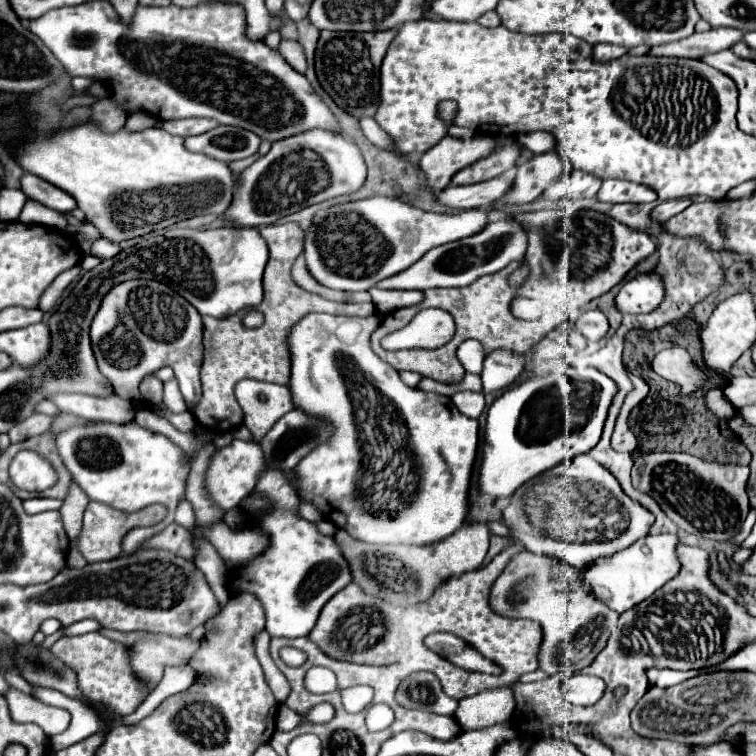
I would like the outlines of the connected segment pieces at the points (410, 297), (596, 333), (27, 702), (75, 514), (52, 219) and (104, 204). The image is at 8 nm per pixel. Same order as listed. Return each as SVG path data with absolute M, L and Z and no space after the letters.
M370 288L368 290L372 294L372 304L376 306L376 310L382 314L388 314L392 310L398 308L408 308L408 306L416 306L424 300L424 292L416 292L416 290L378 290L378 288Z
M590 310L576 320L574 330L580 332L588 342L598 342L608 332L608 320L600 310Z
M11 687L4 696L10 706L10 716L18 724L34 722L34 724L42 726L42 730L50 738L64 732L70 726L70 714L64 708L48 706L14 687Z
M76 482L70 484L68 488L68 494L64 498L64 504L60 508L60 516L62 516L62 522L64 522L64 528L68 532L68 538L70 542L74 544L76 536L80 534L80 528L82 528L82 514L84 514L84 508L88 506L88 498L84 496L84 492L80 490L80 486Z
M28 202L26 206L24 206L24 210L20 212L20 220L28 220L28 224L44 224L44 226L50 226L50 228L56 228L56 230L60 230L60 232L64 232L66 230L66 226L68 226L68 222L66 222L66 218L60 214L60 212L56 212L56 210L50 210L50 208L46 208L46 206L42 206L40 202Z
M80 124L76 126L74 130L66 130L66 132L60 132L60 134L54 134L54 136L34 136L32 140L24 142L20 148L18 148L18 164L30 172L30 174L36 174L48 182L52 182L54 186L66 190L68 194L72 194L78 202L78 208L86 214L86 220L90 224L94 224L100 234L104 238L108 238L110 242L124 242L124 240L130 240L130 238L136 238L136 236L142 236L142 234L148 234L152 230L162 230L162 228L168 228L180 220L188 220L188 218L194 218L194 216L200 216L200 214L214 214L214 216L224 216L224 212L230 208L232 204L232 196L234 196L234 178L232 178L232 172L228 168L228 164L220 162L220 160L214 160L210 156L204 156L204 154L196 154L196 152L190 152L184 148L182 144L184 140L180 136L172 136L168 132L164 132L162 128L148 128L144 132L126 132L124 128L116 134L104 134L100 132L96 126L90 126L90 124Z

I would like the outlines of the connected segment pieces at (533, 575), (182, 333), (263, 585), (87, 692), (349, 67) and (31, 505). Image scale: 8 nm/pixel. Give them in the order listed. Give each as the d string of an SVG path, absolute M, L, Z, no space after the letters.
M528 550L518 552L498 576L490 594L490 608L506 618L536 620L542 626L542 646L538 652L540 668L548 674L548 644L558 642L554 644L556 668L566 676L582 670L600 654L618 620L618 612L594 600L588 588L576 580L572 566L536 556Z
M124 280L102 300L90 328L92 350L100 372L112 382L114 392L126 400L138 400L138 384L144 376L162 366L172 366L188 410L194 414L200 402L200 364L202 364L202 318L172 288L154 280Z
M280 470L260 472L254 494L268 498L268 510L252 516L254 526L266 534L270 544L250 564L228 570L228 590L232 594L248 592L260 600L266 614L266 630L270 636L308 636L316 626L324 604L352 582L350 568L334 538L322 536L312 522L298 514L300 500Z
M98 632L60 638L52 644L50 652L76 672L78 688L80 688L84 698L88 698L90 702L98 702L98 704L106 706L108 710L116 712L118 716L132 714L140 706L140 702L144 700L144 696L148 692L144 684L138 684L136 676L130 670L128 648L100 636Z
M322 30L316 48L316 76L322 88L332 96L340 108L352 116L374 116L378 104L378 74L384 52L396 30L382 32L332 32Z
M32 498L32 500L24 500L24 510L28 514L40 514L46 510L58 510L62 504L62 500L54 500L54 498Z

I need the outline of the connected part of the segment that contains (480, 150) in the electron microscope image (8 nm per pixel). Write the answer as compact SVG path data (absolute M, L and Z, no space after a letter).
M446 136L422 154L420 170L424 178L424 186L432 192L440 192L450 184L450 178L466 164L472 164L476 158L486 156L496 146L496 138L490 136L474 136L470 140L458 140Z

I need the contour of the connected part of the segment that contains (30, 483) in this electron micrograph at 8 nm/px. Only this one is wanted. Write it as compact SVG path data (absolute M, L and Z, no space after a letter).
M18 454L10 464L10 478L22 490L42 492L56 482L57 475L42 456Z

